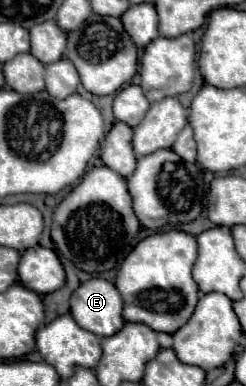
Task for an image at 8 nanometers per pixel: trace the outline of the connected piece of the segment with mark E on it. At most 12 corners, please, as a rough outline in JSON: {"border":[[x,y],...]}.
{"border":[[102,277],[72,293],[70,313],[100,337],[124,325],[120,293]]}

